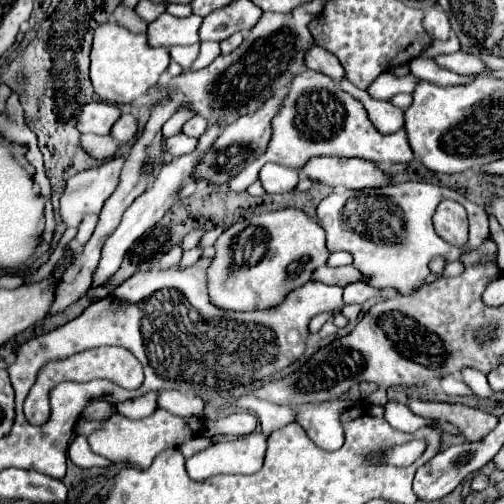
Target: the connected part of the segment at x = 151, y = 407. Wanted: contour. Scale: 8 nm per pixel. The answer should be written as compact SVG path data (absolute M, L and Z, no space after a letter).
M148 392L144 396L140 396L140 398L134 398L134 400L128 400L128 402L118 404L116 410L120 414L124 414L126 418L140 420L144 416L150 416L158 408L158 394L160 392Z

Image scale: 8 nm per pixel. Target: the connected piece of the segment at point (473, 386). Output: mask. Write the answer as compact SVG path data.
M464 368L464 370L460 372L460 378L462 378L462 382L472 390L472 394L476 394L476 396L480 396L480 398L488 398L488 396L492 394L492 388L488 386L484 372L480 372L480 370L476 370L476 368Z

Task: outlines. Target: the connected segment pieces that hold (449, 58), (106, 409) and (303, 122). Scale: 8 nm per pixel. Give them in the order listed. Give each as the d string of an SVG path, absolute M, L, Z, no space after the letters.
M456 52L456 54L440 54L434 58L436 64L440 64L446 70L458 72L458 74L480 74L484 70L488 70L474 54L470 52Z
M94 401L90 403L80 416L80 420L108 420L115 412L115 408L101 401Z
M306 70L294 78L282 110L272 120L272 130L274 132L268 150L228 182L230 190L244 192L252 182L258 180L258 172L266 162L274 162L286 168L300 168L310 156L364 158L374 164L406 164L414 158L406 140L406 130L380 134L368 120L364 106L356 98L342 92L332 78L312 70Z

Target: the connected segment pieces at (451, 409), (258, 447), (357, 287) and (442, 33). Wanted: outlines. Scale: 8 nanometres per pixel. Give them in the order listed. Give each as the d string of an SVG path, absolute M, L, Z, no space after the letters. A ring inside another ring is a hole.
M416 400L410 404L410 410L424 418L452 422L454 426L458 426L464 432L466 440L470 440L470 442L482 440L498 424L496 416L492 416L484 410L478 410L478 408L464 406L464 404L440 404L440 402Z
M262 432L218 442L186 460L188 476L194 480L210 478L212 474L254 474L262 468L266 438Z
M352 282L344 288L344 302L346 304L364 304L366 300L380 296L380 298L392 298L396 296L396 292L384 292L384 290L374 290L370 286L366 286L364 282Z
M434 4L432 8L426 10L424 16L424 28L430 34L430 38L438 38L438 40L446 40L450 36L450 22L448 22L448 14L440 8L440 4Z

